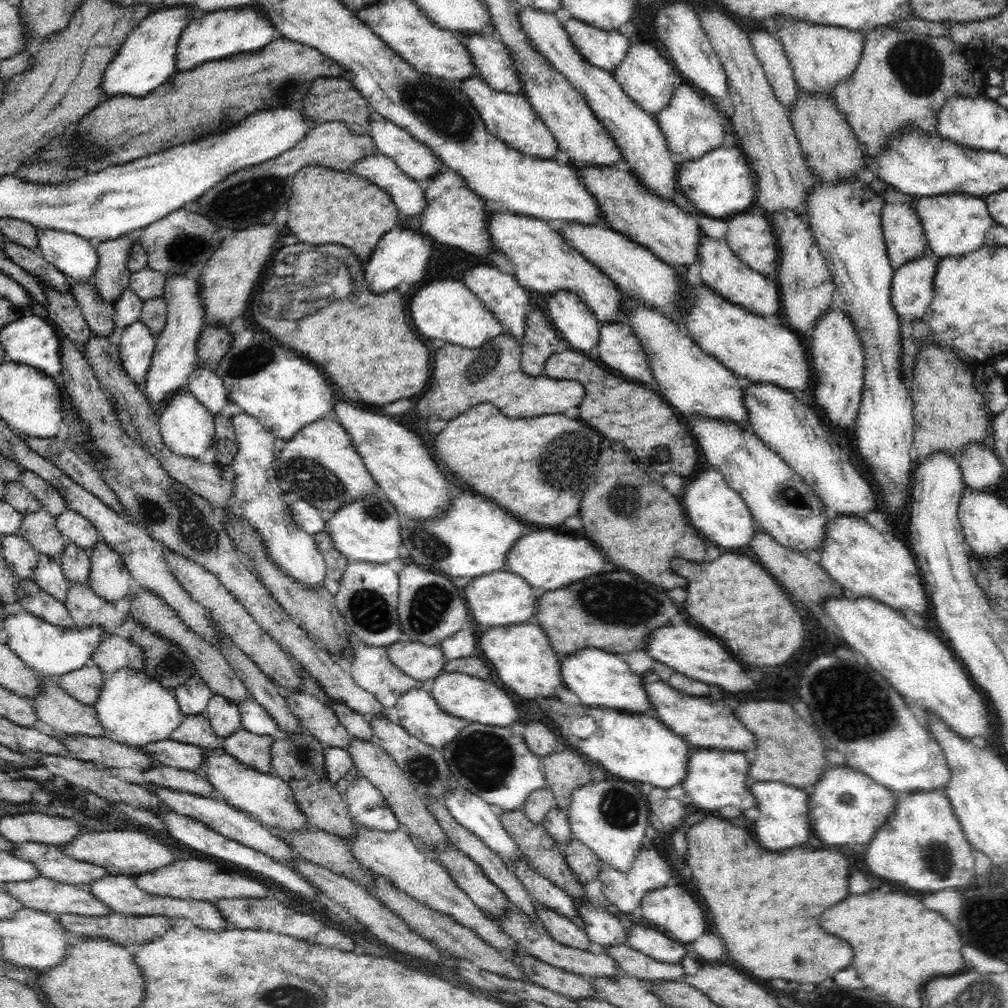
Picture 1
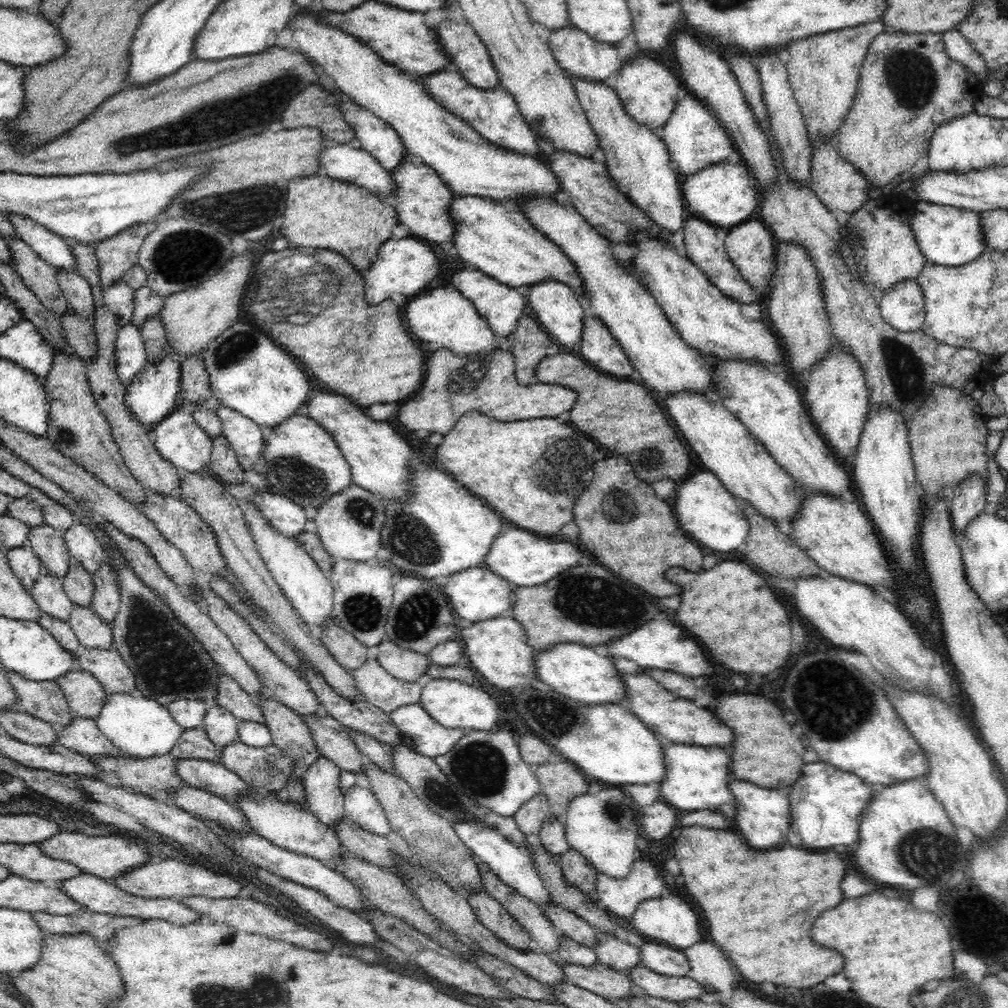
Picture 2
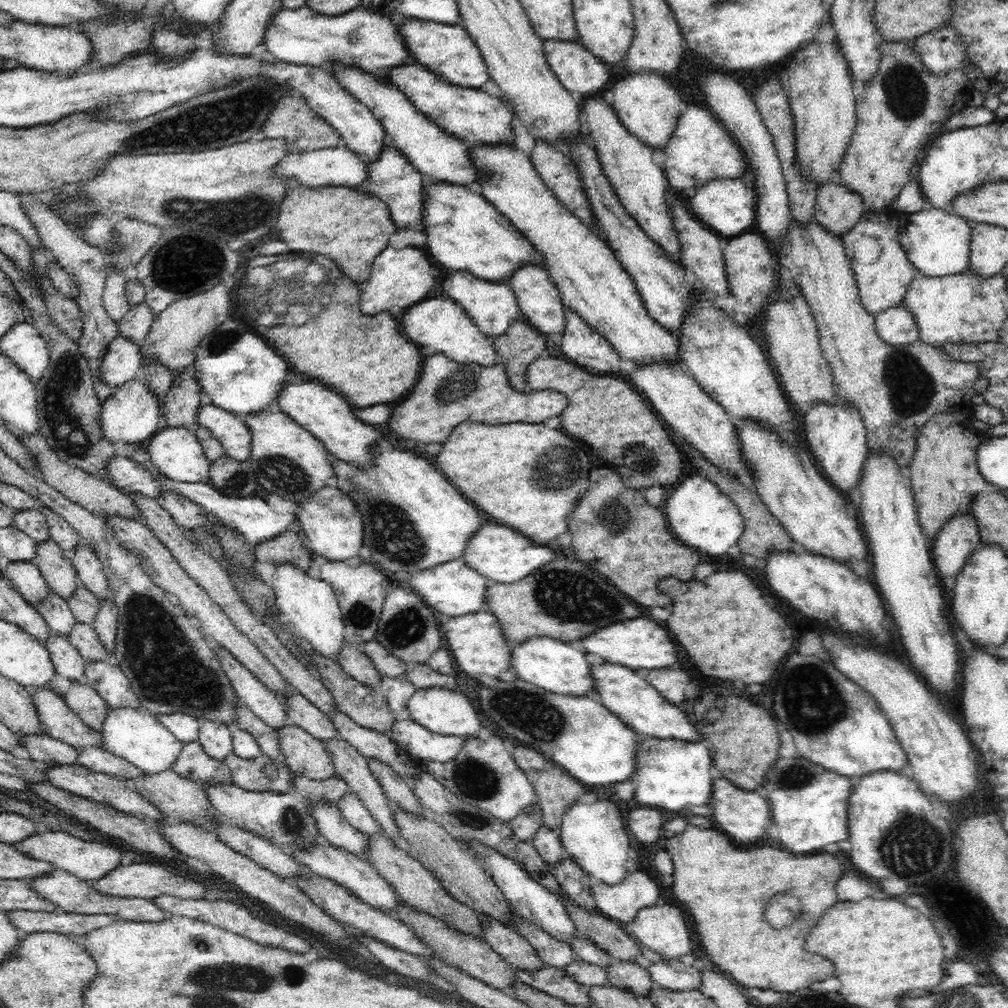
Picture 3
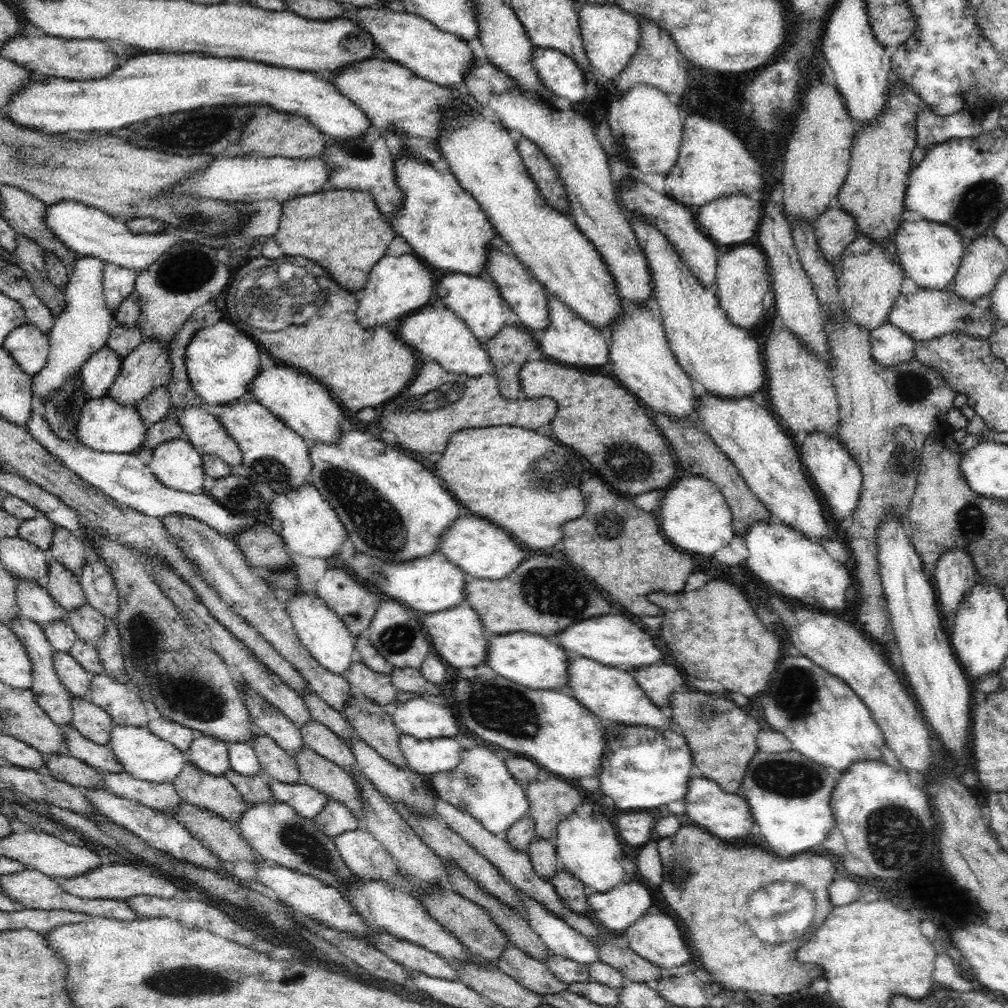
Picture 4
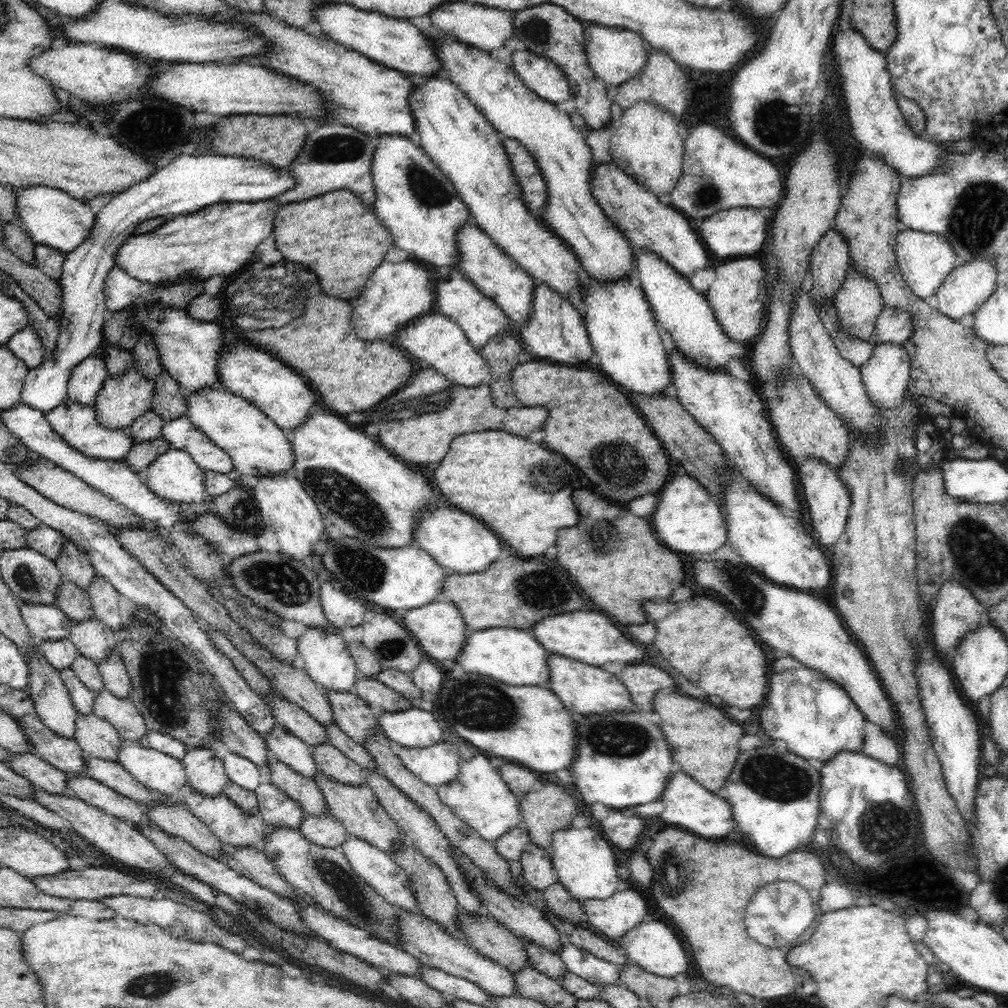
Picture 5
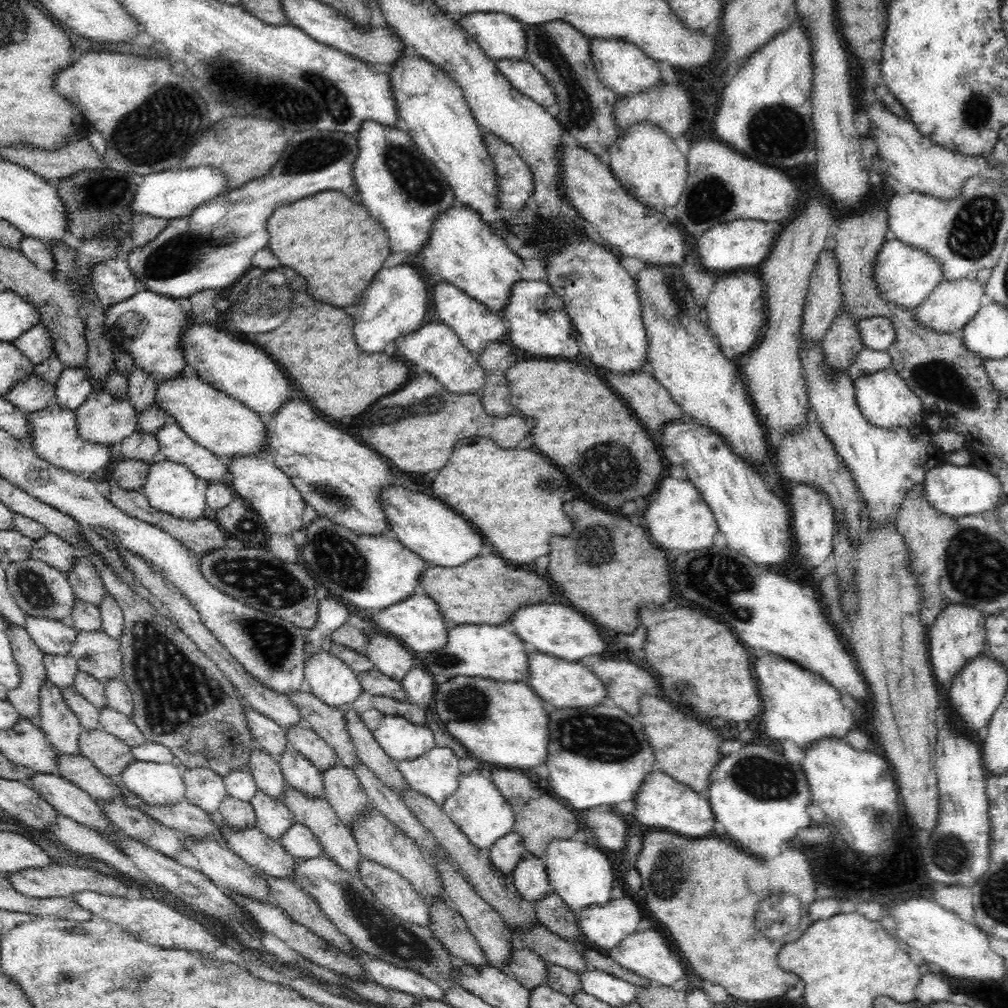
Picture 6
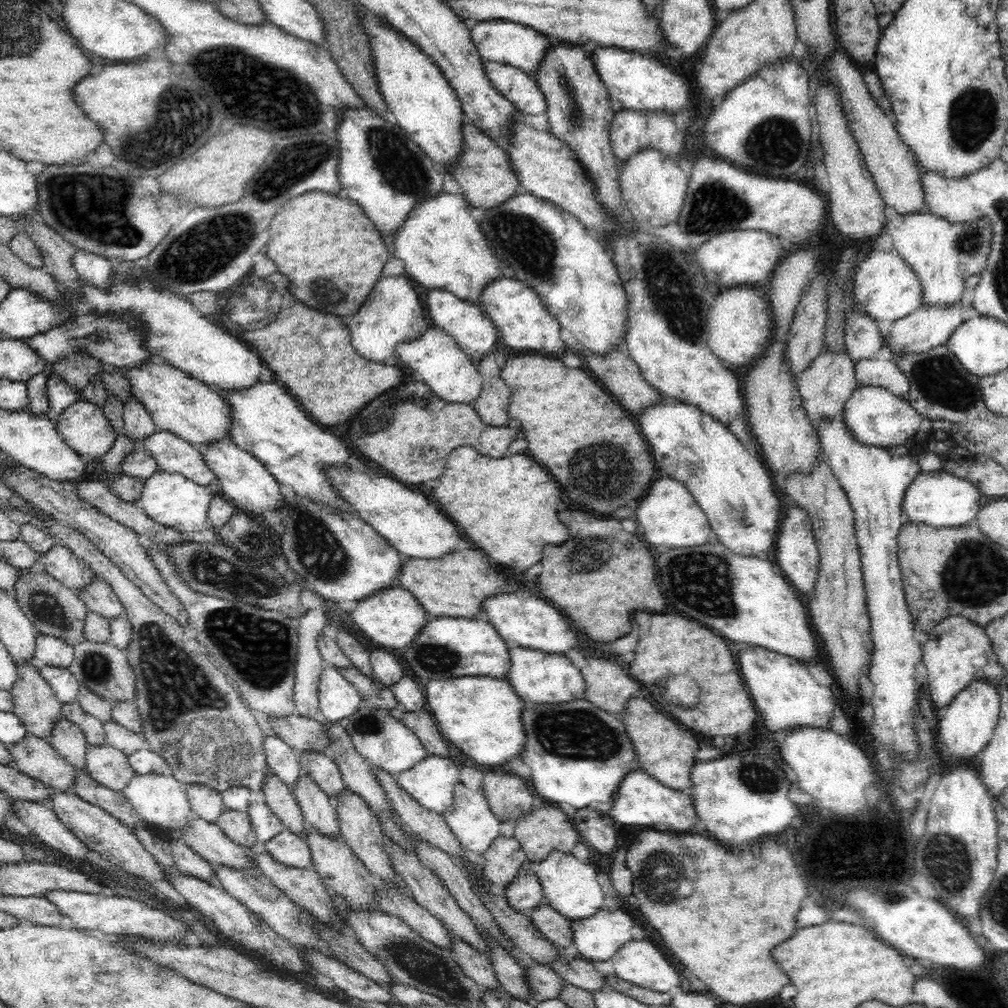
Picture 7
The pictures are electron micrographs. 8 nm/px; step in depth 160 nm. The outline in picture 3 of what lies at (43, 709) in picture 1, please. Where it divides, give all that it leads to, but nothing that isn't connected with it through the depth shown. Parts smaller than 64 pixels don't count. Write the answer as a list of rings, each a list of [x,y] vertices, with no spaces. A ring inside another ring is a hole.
[[[85,747],[78,748],[79,757],[77,764],[85,766],[94,772],[107,774],[118,780],[128,780],[128,778],[140,778],[143,772],[130,764],[123,758],[106,751],[104,748]]]

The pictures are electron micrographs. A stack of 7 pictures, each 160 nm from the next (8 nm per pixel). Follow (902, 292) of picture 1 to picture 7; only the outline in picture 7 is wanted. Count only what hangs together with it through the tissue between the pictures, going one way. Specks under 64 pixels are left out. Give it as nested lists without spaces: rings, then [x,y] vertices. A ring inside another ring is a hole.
[[[879,386],[857,387],[845,402],[843,421],[853,440],[864,446],[886,450],[913,443],[918,432],[932,432],[931,420],[918,414],[908,400],[894,396],[887,388]]]

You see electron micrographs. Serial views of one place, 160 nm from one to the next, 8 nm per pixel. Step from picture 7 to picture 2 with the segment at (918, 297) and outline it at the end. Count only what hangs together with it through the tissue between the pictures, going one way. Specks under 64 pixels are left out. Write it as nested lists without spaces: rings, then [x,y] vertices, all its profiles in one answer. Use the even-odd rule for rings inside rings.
[[[925,201],[915,202],[916,210],[910,216],[910,223],[916,243],[930,264],[946,267],[958,267],[973,262],[987,248],[984,232],[980,225],[980,213],[954,206],[941,206]]]

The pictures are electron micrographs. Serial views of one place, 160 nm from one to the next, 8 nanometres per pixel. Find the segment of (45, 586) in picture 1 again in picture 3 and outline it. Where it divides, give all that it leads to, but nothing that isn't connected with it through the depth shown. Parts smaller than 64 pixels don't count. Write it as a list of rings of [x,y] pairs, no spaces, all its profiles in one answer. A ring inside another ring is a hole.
[[[50,592],[36,604],[36,610],[48,623],[49,630],[67,638],[75,623],[69,604],[60,595]]]

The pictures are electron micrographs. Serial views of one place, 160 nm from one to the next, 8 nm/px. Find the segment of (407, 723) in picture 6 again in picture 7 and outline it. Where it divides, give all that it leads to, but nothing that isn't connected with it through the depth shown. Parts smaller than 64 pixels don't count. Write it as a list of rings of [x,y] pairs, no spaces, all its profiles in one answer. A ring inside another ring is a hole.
[[[367,704],[361,705],[358,712],[349,718],[350,722],[344,726],[360,757],[368,760],[371,766],[378,766],[394,776],[404,770],[410,770],[418,762],[427,758],[426,749],[415,732],[391,715],[384,718],[380,716],[377,722],[376,714],[372,716],[370,713],[371,709],[372,707]]]

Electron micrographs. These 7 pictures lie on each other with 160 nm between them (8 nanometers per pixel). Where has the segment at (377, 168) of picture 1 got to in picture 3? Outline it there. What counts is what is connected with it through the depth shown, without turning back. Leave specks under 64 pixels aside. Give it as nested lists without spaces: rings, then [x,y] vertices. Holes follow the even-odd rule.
[[[345,146],[300,153],[290,152],[279,162],[275,168],[275,174],[283,175],[283,178],[291,175],[291,178],[294,178],[294,184],[300,186],[346,186],[360,189],[367,181],[368,171],[366,159]]]

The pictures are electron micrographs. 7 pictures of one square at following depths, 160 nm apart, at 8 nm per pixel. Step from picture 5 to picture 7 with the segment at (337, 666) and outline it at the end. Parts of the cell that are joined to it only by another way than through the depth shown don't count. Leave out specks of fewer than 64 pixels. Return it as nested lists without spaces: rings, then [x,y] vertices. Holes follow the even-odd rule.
[[[336,666],[322,668],[319,677],[319,713],[328,721],[336,723],[356,714],[363,705],[356,688],[336,670]]]

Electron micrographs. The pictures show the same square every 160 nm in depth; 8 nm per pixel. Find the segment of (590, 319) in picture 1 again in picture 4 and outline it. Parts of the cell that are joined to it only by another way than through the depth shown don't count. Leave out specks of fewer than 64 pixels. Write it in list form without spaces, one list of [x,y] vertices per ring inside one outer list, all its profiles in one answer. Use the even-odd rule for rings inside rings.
[[[495,247],[490,248],[487,254],[488,266],[487,274],[496,283],[500,296],[509,304],[509,307],[518,314],[520,322],[526,326],[527,330],[537,334],[548,326],[549,310],[547,295],[548,290],[544,288],[520,263],[520,260],[513,254],[503,254]]]

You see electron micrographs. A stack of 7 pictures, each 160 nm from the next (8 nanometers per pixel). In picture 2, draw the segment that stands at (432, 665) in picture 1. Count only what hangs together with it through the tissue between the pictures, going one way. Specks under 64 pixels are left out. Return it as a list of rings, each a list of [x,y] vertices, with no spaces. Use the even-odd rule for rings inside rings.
[[[382,640],[377,647],[376,660],[390,676],[404,680],[407,684],[417,683],[421,679],[426,680],[427,668],[432,665],[430,653],[420,654],[404,650],[391,640]]]

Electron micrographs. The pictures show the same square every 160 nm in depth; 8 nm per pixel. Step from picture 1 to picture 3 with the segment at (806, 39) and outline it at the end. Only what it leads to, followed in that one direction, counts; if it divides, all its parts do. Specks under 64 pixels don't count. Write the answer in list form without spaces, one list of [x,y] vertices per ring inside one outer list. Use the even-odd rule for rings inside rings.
[[[839,42],[826,44],[824,48],[820,44],[806,44],[804,50],[798,48],[794,58],[790,62],[790,99],[792,105],[792,116],[795,122],[795,153],[796,162],[800,174],[807,175],[817,186],[824,182],[830,182],[837,178],[840,170],[841,159],[852,138],[853,128],[856,124],[856,101],[854,97],[854,86],[852,85],[851,69],[847,59],[843,57],[843,51],[838,52]]]

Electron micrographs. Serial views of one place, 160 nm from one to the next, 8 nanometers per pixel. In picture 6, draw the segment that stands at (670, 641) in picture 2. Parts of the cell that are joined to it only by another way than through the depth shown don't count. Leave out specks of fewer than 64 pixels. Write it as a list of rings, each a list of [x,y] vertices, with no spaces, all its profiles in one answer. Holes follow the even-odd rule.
[[[542,602],[540,606],[524,605],[514,614],[510,623],[515,633],[524,642],[528,653],[550,654],[568,662],[574,662],[584,660],[586,656],[602,656],[604,652],[608,652],[608,644],[602,640],[598,628],[574,608],[568,608],[562,604]]]

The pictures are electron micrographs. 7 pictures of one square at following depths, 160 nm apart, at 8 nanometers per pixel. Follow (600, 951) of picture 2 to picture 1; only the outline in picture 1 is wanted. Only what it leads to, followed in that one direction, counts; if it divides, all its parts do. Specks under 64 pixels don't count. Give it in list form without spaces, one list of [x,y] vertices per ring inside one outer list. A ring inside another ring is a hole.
[[[579,898],[574,903],[583,922],[582,928],[594,944],[603,947],[627,944],[626,929],[620,924],[617,914],[596,909],[590,902],[579,902]]]

